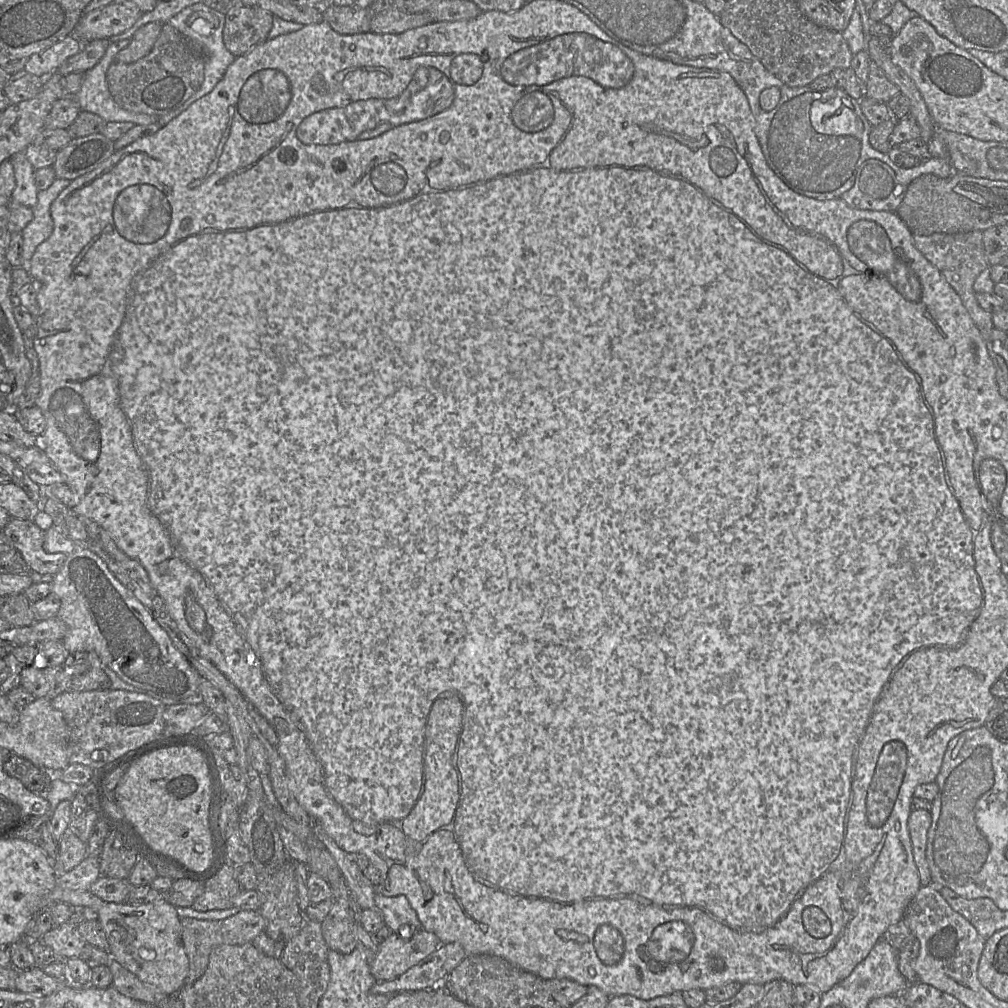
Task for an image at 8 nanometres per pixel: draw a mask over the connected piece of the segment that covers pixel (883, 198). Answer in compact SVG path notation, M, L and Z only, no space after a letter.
M868 159L858 170L854 185L841 198L860 210L896 212L907 191L895 172L878 159Z

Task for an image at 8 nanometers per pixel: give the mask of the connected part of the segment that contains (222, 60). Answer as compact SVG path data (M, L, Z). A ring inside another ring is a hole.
M199 2L184 8L179 13L177 13L172 18L170 18L165 24L168 24L176 28L181 34L186 36L186 38L188 38L191 41L191 48L197 54L201 55L201 48L204 49L204 51L207 54L207 57L205 58L205 75L204 75L203 83L201 87L198 89L198 91L185 102L185 108L187 108L194 101L200 99L201 97L205 96L206 94L210 93L213 90L213 88L217 85L217 83L222 79L229 65L236 58L231 52L227 50L223 42L225 13L209 8L202 2ZM198 11L211 13L214 16L216 16L219 20L218 27L215 29L212 29L212 25L210 24L210 22L202 19L200 16L198 16L197 19L193 21L191 26L187 25L186 24L187 19L193 13Z

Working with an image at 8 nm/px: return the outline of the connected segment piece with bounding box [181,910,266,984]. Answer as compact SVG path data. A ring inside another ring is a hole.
M240 910L237 914L223 920L199 920L182 918L182 942L189 959L189 973L185 984L192 984L205 972L212 950L220 945L243 945L266 930L266 920L258 910Z

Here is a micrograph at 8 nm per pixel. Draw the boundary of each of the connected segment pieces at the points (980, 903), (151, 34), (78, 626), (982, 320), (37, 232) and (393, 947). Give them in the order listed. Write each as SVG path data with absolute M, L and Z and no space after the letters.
M938 887L938 889L950 907L970 923L990 919L995 914L1002 912L989 898L968 900L947 887Z
M150 22L132 36L128 46L116 55L114 61L122 63L133 63L148 55L152 50L160 32L162 23Z
M45 524L43 549L47 553L64 553L66 555L66 560L51 581L51 593L54 593L61 601L56 617L67 627L62 642L70 654L95 652L102 664L114 671L121 680L143 690L141 693L147 694L165 705L202 703L202 697L196 695L200 685L199 673L174 646L166 631L156 622L148 609L131 590L117 579L102 558L66 538L52 524Z
M982 231L933 233L931 235L913 234L913 240L916 248L941 272L956 291L981 335L990 342L990 335L994 328L992 313L978 304L973 287L978 275L990 267L983 246Z
M57 178L48 189L39 191L33 208L33 219L21 231L23 238L22 263L27 265L36 248L53 232L50 207L58 195L70 184L68 179Z
M425 929L417 931L409 940L392 932L379 945L377 955L370 964L370 971L377 982L395 979L423 961L441 945L439 938Z

